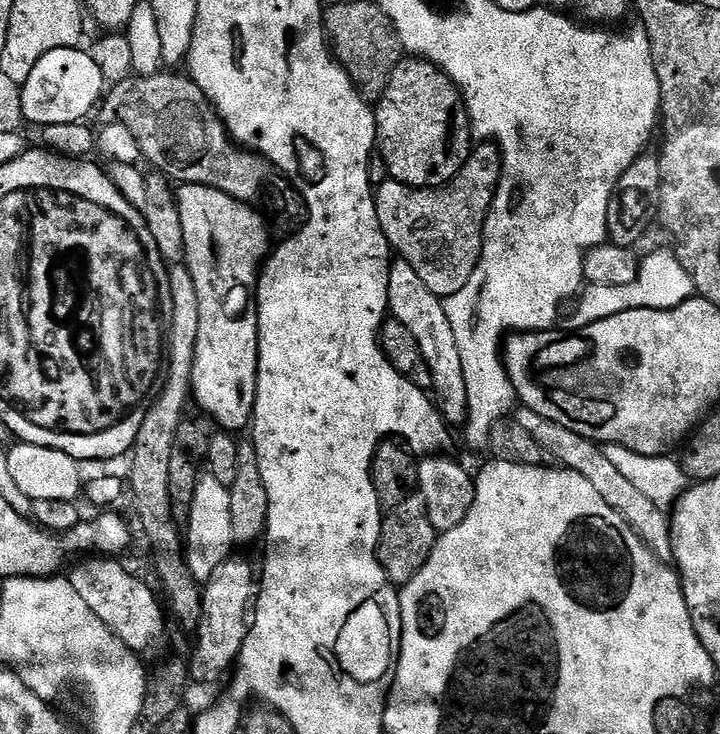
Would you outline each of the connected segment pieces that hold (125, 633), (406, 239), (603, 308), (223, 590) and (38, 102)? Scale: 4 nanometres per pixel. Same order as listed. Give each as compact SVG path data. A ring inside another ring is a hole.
M84 558L80 565L77 566L76 569L70 573L70 579L72 581L72 585L74 586L74 590L78 590L78 594L81 598L83 598L86 602L86 606L90 606L90 610L94 610L94 614L98 614L98 618L102 618L102 622L116 637L118 637L123 644L127 646L131 652L135 652L137 654L145 654L144 652L148 652L151 648L156 648L159 646L160 643L164 640L164 616L166 620L166 612L165 609L162 607L161 601L158 599L156 601L156 596L154 593L151 592L150 589L147 588L146 585L143 584L142 581L139 580L138 577L135 576L132 572L127 572L126 569L123 568L122 565L119 563L121 562L119 559L116 558Z
M480 142L468 155L468 160L454 179L443 188L411 188L389 180L375 189L378 222L386 234L389 245L399 259L410 262L414 266L418 278L426 282L426 290L435 296L447 298L458 294L466 282L470 282L470 274L478 266L478 258L484 245L484 227L490 206L496 197L496 187L502 174L502 158L500 149L491 142Z
M667 247L664 248L650 253L648 257L645 255L641 259L638 278L630 286L611 288L610 286L588 284L585 292L580 296L580 301L576 304L576 313L572 316L571 327L573 329L585 328L594 322L602 322L602 318L610 318L614 314L622 314L626 310L676 308L682 302L693 299L692 276L686 274L686 270L682 270L675 252Z
M229 558L214 570L212 577L203 585L202 618L194 633L196 653L190 656L190 676L196 680L216 680L224 671L240 659L240 651L248 633L250 609L254 604L254 576L252 568L244 560Z
M79 47L50 50L38 58L38 66L26 78L21 87L22 110L29 125L45 126L56 123L81 123L97 111L106 92L102 70L92 57L91 51L80 52Z

